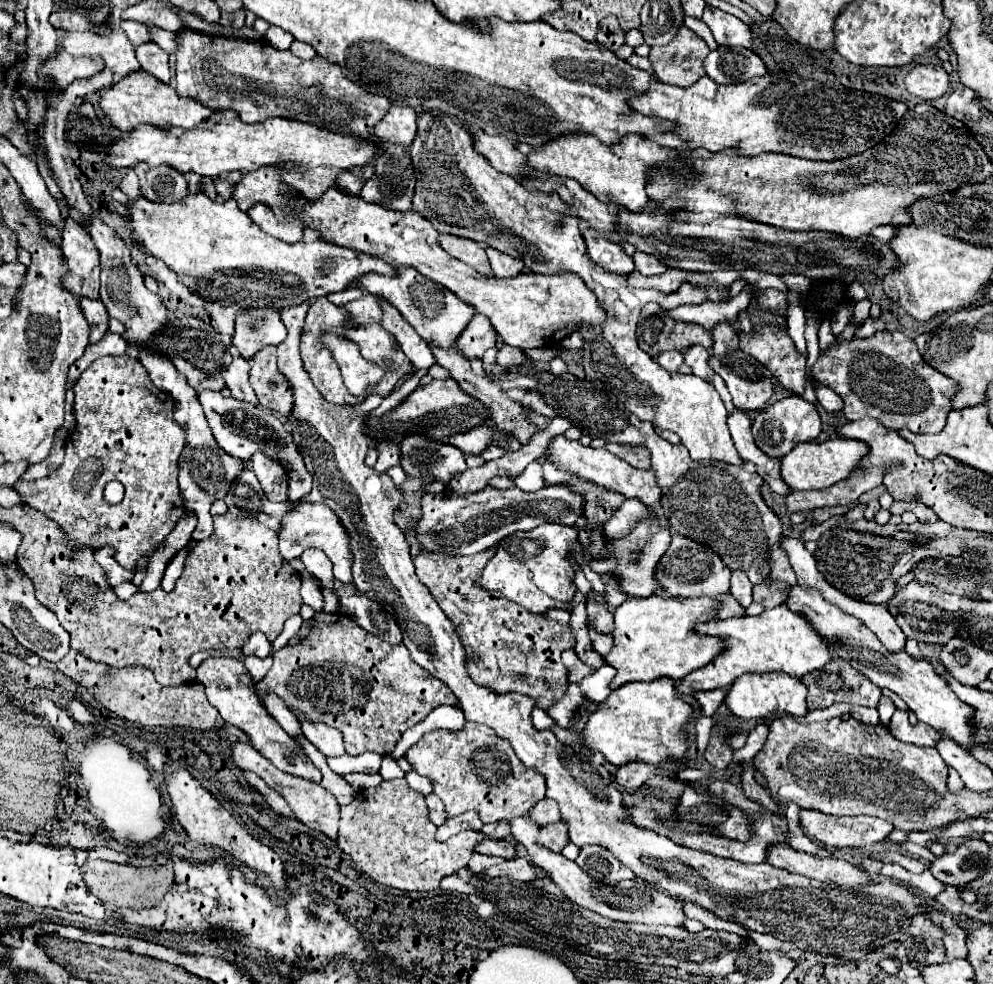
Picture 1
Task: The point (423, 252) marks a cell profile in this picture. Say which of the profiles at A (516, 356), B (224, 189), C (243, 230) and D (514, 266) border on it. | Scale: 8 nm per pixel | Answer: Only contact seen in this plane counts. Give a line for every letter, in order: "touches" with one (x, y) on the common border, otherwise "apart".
A: touches (515, 346)
B: touches (235, 185)
C: touches (357, 251)
D: touches (507, 277)

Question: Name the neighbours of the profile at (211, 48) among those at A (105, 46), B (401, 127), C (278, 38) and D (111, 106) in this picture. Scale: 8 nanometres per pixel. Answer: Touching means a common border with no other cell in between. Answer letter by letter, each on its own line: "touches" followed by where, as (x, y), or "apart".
A: apart
B: touches (381, 118)
C: touches (274, 46)
D: touches (192, 98)

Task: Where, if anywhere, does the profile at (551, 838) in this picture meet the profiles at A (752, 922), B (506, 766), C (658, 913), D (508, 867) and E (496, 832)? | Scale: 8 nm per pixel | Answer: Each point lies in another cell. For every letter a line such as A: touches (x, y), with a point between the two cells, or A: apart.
A: touches (568, 827)
B: apart
C: touches (543, 846)
D: apart
E: apart

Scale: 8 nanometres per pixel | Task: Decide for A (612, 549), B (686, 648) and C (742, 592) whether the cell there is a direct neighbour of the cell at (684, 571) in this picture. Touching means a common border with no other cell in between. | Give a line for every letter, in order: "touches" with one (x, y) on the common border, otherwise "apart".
A: touches (658, 562)
B: touches (691, 596)
C: touches (729, 581)

